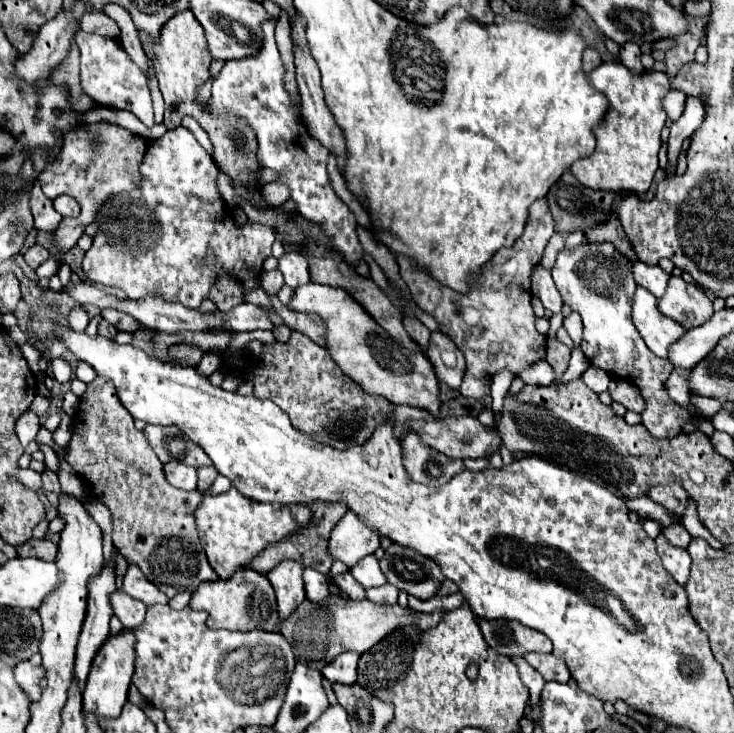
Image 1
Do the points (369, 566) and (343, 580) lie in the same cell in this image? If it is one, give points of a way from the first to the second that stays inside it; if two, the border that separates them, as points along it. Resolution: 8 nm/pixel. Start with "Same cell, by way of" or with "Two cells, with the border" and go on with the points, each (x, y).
Two cells, with the border (349, 571), (352, 573), (352, 576), (354, 576), (354, 578), (366, 589)

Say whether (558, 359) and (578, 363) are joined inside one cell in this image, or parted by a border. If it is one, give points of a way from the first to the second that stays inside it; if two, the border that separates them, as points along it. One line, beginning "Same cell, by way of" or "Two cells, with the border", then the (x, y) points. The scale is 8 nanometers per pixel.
Two cells, with the border (558, 380), (564, 375), (568, 368), (571, 357), (571, 350)

